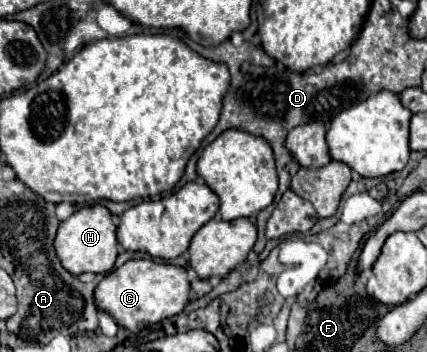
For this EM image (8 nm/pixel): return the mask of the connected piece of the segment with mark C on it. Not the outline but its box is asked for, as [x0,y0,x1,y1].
[94,258,190,332]

